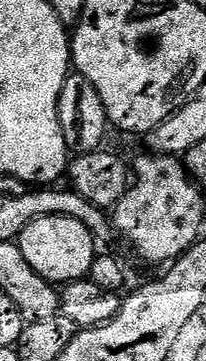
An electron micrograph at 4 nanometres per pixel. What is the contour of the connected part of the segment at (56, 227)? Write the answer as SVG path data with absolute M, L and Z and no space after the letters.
M60 215L41 217L25 225L17 242L21 253L25 253L25 261L29 261L34 271L56 285L66 285L88 278L97 254L97 240L91 230L73 217Z

